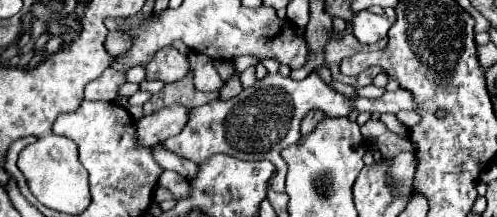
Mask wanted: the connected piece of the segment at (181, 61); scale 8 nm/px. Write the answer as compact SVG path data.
M163 48L155 54L155 58L145 64L147 80L161 80L161 82L177 82L187 76L189 58L175 48Z

